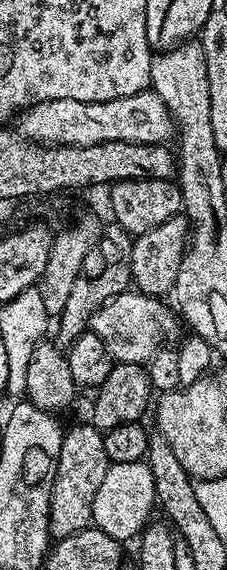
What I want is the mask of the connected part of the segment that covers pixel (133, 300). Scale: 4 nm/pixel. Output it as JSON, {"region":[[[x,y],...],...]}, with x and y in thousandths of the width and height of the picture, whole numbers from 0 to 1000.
{"region":[[[564,509],[463,530],[423,544],[396,577],[454,604],[511,637],[612,637],[643,640],[722,605],[718,596],[767,579],[780,558],[767,546],[678,518]]]}

